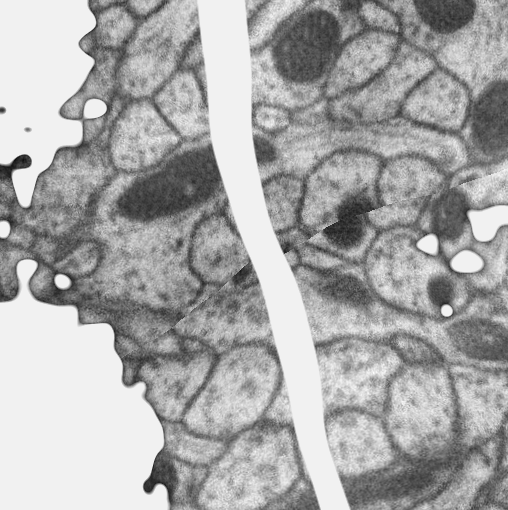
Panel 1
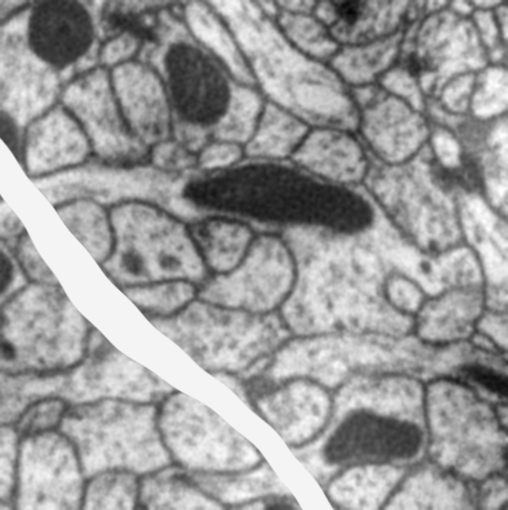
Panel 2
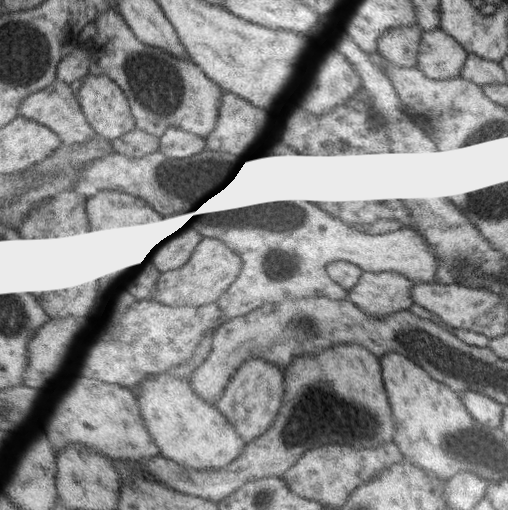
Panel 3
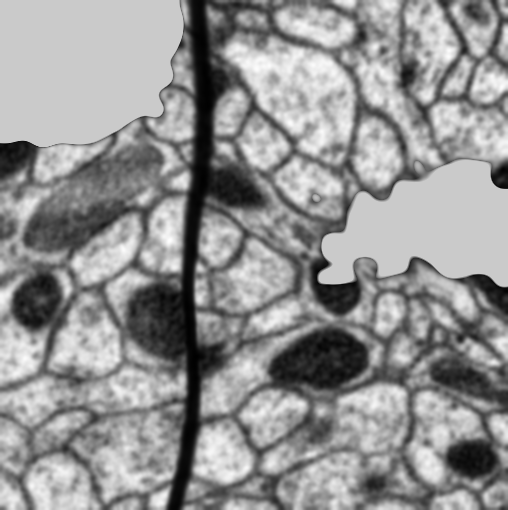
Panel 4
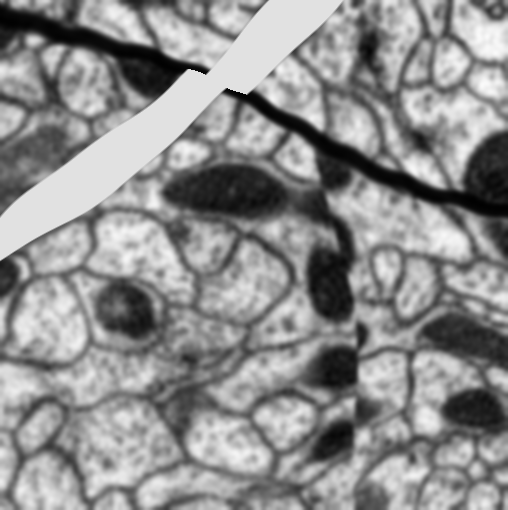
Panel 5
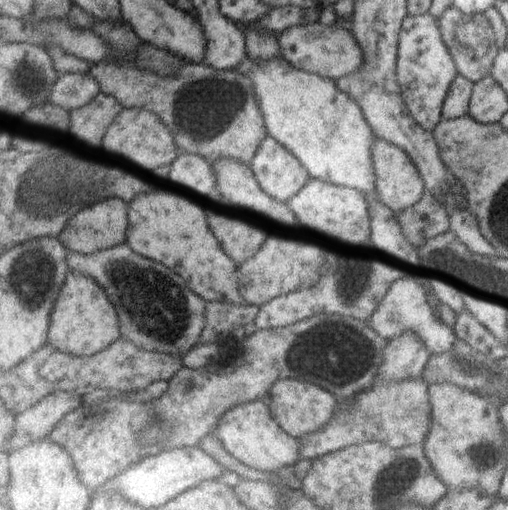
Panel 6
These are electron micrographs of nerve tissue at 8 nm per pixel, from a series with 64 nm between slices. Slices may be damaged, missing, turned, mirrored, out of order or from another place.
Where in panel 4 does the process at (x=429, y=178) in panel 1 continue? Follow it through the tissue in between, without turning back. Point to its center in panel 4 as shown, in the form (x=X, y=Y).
(x=116, y=247)

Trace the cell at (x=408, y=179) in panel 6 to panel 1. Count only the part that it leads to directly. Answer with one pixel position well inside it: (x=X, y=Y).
(x=75, y=108)

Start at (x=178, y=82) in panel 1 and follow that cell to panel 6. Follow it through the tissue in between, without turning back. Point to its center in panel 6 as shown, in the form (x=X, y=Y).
(x=280, y=173)

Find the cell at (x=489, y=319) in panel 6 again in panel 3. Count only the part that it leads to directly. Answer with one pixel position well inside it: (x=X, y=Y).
(x=284, y=239)

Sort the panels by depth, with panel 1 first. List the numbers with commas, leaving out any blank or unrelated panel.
1, 2, 3, 5, 4, 6

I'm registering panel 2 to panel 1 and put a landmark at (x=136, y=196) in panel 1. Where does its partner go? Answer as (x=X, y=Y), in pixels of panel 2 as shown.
(x=341, y=204)

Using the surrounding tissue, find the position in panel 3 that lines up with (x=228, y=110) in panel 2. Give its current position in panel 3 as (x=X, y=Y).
(x=180, y=102)

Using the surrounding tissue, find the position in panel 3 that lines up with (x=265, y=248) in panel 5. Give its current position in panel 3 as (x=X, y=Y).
(x=225, y=244)

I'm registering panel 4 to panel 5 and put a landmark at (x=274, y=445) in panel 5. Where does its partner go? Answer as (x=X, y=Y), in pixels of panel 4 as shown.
(x=251, y=442)

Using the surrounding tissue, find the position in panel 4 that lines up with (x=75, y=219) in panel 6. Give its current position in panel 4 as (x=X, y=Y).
(x=88, y=247)

